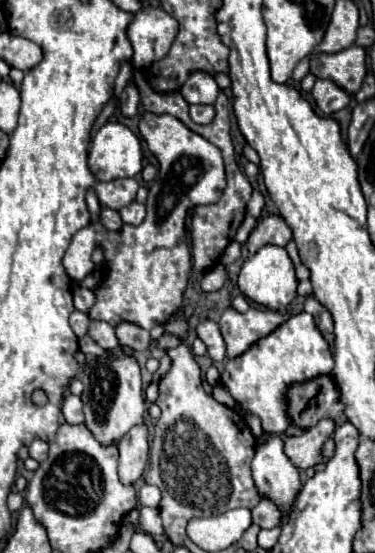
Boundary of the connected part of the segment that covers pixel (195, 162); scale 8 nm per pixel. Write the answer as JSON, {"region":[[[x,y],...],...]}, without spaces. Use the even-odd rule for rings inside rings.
{"region":[[[144,112],[138,128],[150,152],[158,158],[162,176],[148,184],[148,218],[138,228],[122,226],[120,232],[110,232],[100,222],[90,222],[72,236],[64,254],[64,268],[72,280],[86,278],[90,274],[92,250],[100,246],[104,250],[108,276],[94,290],[96,304],[90,308],[92,320],[104,320],[112,326],[132,322],[144,330],[152,330],[158,324],[166,324],[180,310],[184,300],[192,268],[184,226],[186,214],[192,206],[220,200],[226,176],[220,150],[186,128],[178,118]]]}

